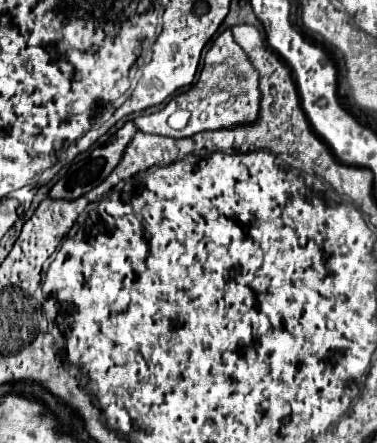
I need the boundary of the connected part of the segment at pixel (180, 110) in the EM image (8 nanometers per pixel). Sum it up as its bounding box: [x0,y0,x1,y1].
[133,29,261,139]

